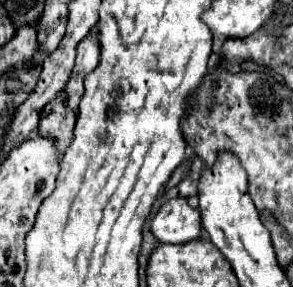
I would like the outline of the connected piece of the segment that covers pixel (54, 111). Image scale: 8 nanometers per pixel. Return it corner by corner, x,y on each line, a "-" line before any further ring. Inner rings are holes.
61,94
55,102
49,102
43,108
41,122
39,122
39,136
51,138
55,142
55,148
59,150
59,160
63,158
67,146
73,138
73,126
75,126
75,112
65,104
65,94

